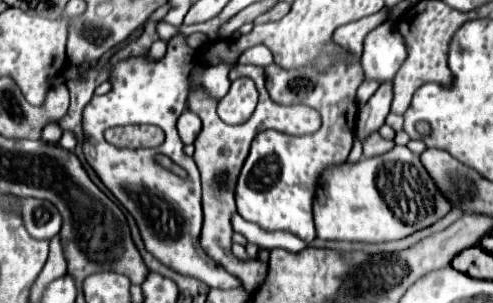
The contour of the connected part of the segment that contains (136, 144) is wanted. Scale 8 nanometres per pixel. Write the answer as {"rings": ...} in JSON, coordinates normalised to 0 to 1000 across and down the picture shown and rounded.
{"rings":[[[249,416],[221,422],[213,462],[241,488],[318,488],[331,475],[335,442],[318,416]]]}

